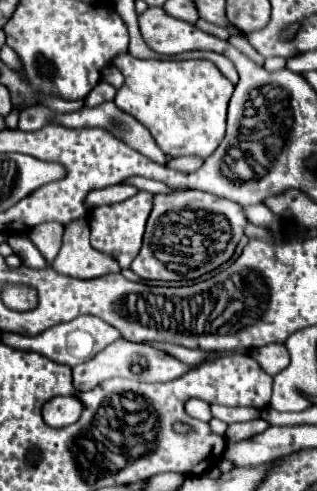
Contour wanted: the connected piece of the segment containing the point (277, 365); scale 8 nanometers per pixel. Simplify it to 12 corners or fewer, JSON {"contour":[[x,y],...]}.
{"contour":[[268,344],[250,354],[270,376],[290,364],[286,344]]}

